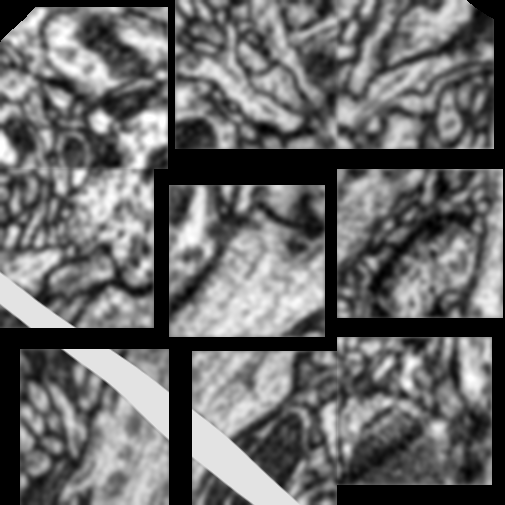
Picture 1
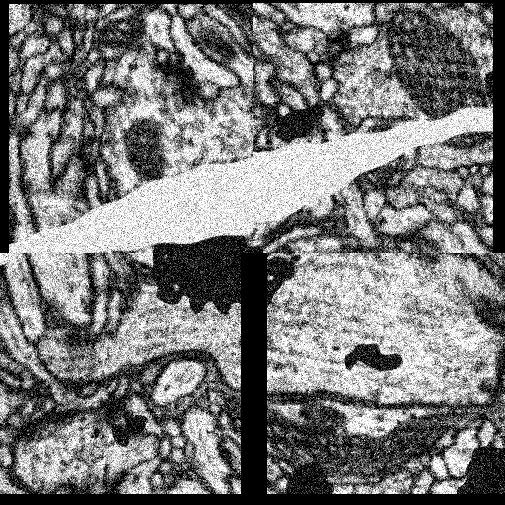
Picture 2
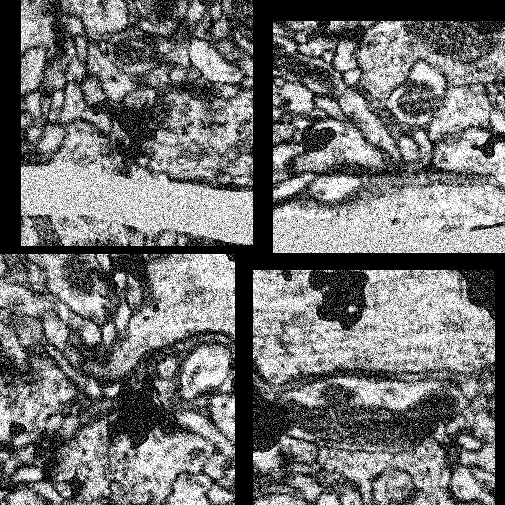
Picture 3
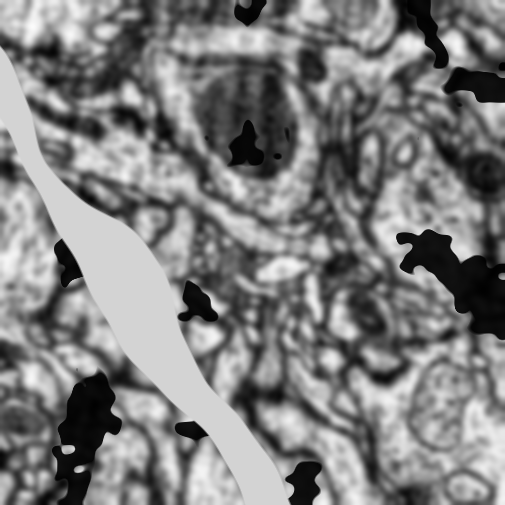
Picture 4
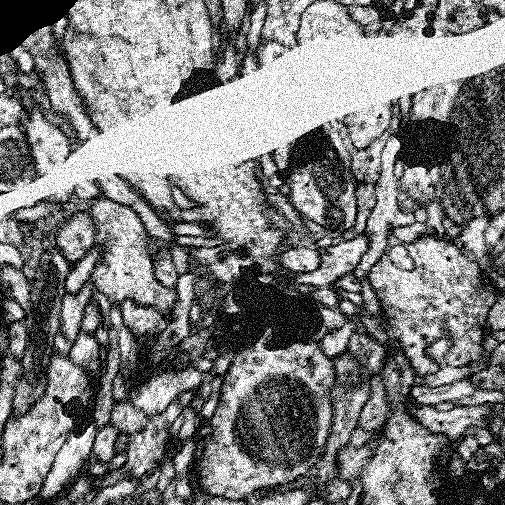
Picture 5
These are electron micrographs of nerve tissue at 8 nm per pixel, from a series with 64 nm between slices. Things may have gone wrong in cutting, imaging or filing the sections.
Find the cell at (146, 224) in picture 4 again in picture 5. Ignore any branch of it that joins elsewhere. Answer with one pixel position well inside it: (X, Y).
(140, 320)

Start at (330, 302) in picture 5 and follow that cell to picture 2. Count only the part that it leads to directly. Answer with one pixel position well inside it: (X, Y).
(150, 375)

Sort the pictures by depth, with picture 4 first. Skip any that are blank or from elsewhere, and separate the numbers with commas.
4, 5, 3, 2, 1

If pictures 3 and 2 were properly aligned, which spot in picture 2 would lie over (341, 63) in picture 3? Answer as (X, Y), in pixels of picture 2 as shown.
(326, 66)

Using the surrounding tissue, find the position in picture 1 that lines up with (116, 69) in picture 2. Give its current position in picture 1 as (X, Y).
(163, 113)

